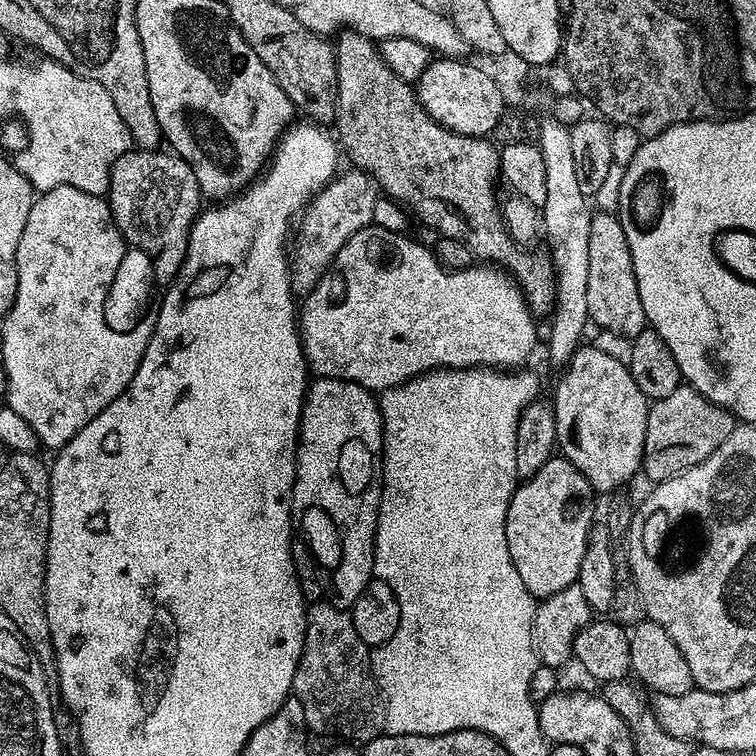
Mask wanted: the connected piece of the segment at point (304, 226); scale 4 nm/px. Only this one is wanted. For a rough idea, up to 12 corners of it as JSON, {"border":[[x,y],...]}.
{"border":[[341,171],[294,232],[292,290],[311,292],[376,216],[376,181]]}

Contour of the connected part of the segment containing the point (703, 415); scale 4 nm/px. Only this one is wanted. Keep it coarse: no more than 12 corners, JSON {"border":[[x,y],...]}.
{"border":[[681,386],[651,401],[643,475],[706,462],[737,419]]}

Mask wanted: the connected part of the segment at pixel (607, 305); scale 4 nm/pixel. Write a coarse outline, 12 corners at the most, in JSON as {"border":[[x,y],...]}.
{"border":[[615,213],[591,220],[588,319],[626,340],[648,326]]}

